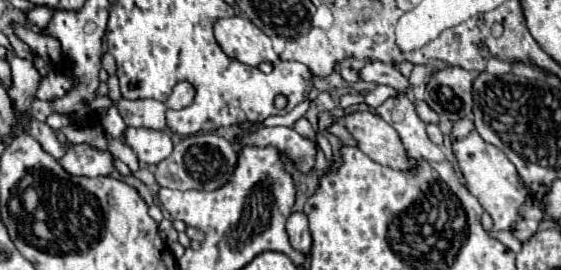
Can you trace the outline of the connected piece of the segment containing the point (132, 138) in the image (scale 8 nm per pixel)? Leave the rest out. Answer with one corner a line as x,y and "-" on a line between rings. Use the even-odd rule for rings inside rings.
129,126
125,130
125,142
133,148
139,162
143,164
159,164
173,150
171,138
165,132
157,132
151,128
131,128

